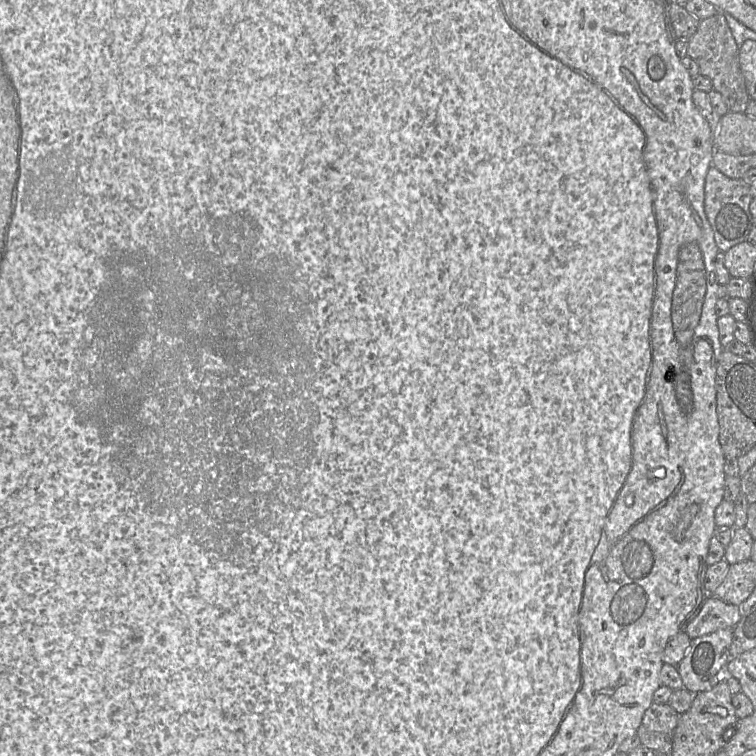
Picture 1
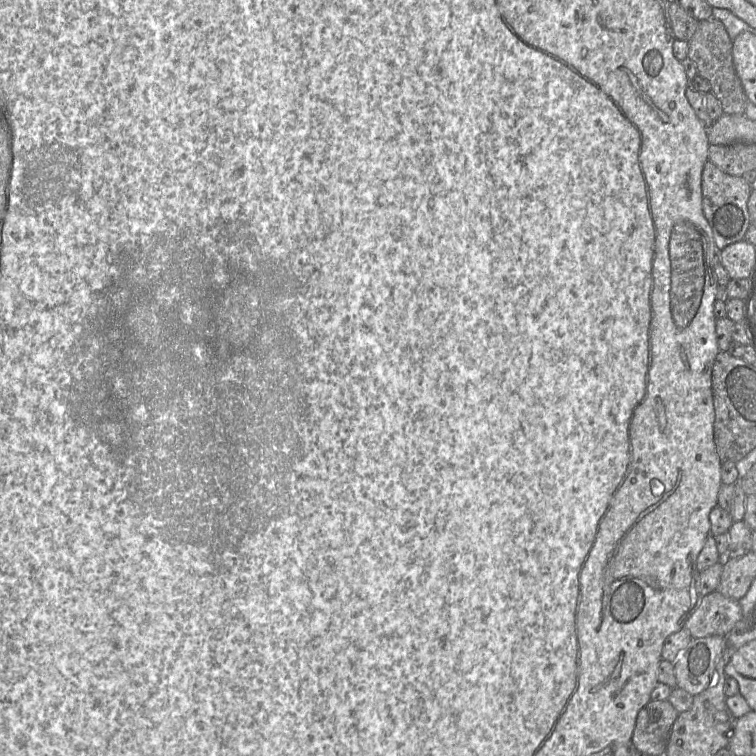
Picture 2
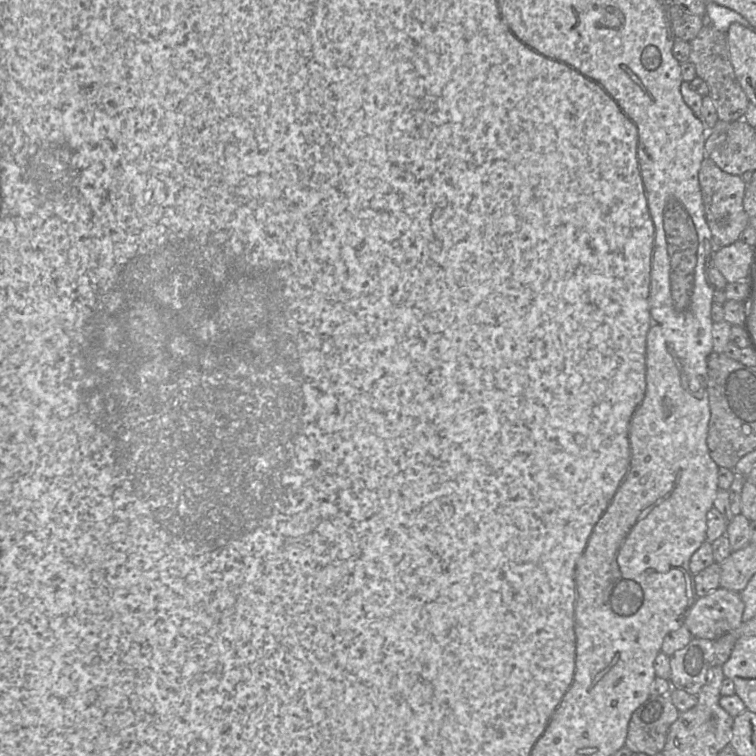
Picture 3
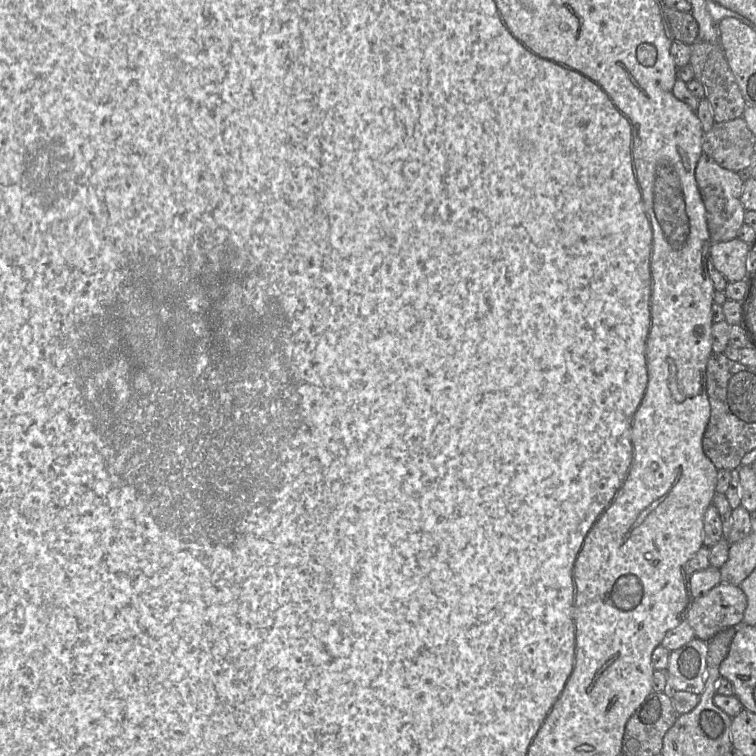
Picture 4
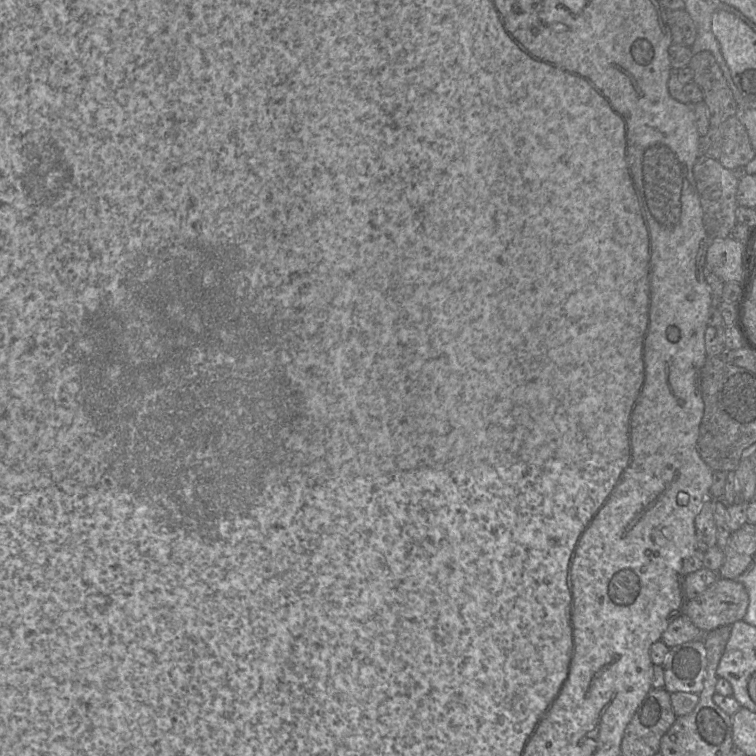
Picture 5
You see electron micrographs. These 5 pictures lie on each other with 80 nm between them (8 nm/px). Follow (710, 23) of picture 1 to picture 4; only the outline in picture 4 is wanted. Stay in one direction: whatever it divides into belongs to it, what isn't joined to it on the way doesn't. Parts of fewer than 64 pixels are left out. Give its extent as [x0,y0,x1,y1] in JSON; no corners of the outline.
[689,39,746,123]

